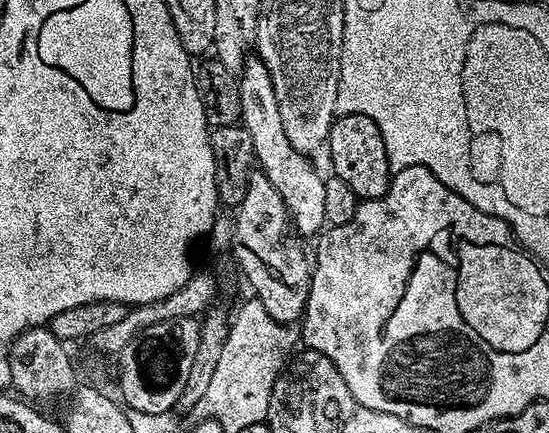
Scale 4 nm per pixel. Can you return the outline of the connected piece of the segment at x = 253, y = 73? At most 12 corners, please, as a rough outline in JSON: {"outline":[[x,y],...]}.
{"outline":[[245,59],[240,124],[301,237],[326,224],[325,177],[290,146],[264,63]]}

